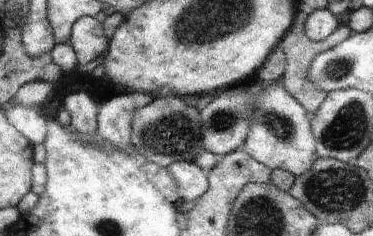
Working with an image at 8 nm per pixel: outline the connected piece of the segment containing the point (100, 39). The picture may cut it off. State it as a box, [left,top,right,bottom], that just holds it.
[70,17,108,65]

